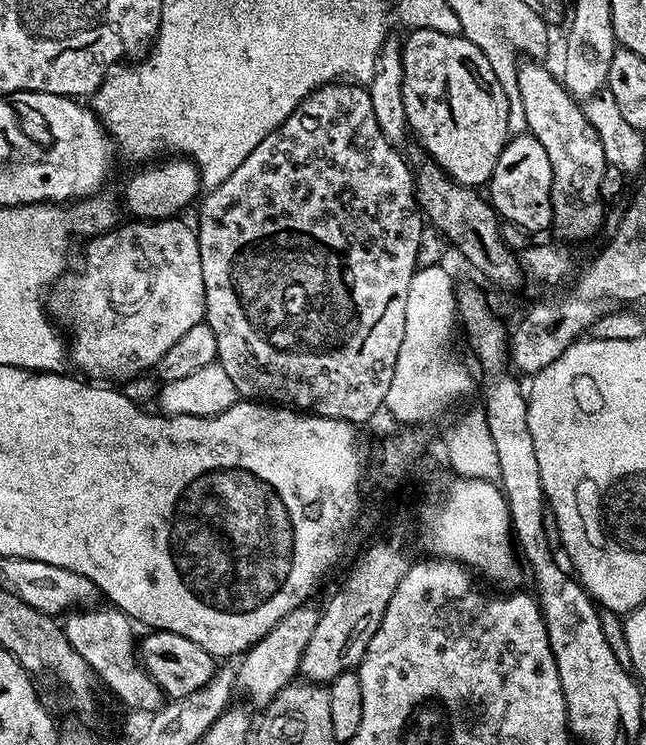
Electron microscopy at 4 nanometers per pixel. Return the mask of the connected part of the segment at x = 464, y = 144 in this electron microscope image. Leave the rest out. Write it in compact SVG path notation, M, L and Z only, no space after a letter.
M413 28L407 34L409 36L402 40L400 57L402 58L402 106L406 110L411 135L416 135L417 140L428 151L427 157L435 161L451 180L465 184L467 188L479 189L481 186L487 185L488 181L492 179L494 166L498 166L498 154L502 154L502 150L510 139L507 128L510 102L507 101L506 93L502 90L501 83L498 82L498 75L494 74L494 69L490 66L490 62L487 61L486 54L483 53L482 49L474 46L474 42L470 42L462 34L451 36L450 34L442 34L433 28Z

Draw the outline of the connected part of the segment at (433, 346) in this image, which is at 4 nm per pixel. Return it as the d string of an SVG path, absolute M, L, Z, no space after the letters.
M443 263L425 268L417 267L414 278L410 278L410 294L406 294L406 334L402 334L402 350L398 350L398 362L390 390L386 390L384 408L404 426L424 426L427 420L440 416L455 400L460 400L472 388L472 376L464 364L452 353L452 327L456 328L457 281L452 281Z

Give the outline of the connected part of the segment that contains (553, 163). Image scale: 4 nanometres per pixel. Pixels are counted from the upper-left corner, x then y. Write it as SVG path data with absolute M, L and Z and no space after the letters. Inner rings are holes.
M524 62L519 65L517 70L518 88L521 91L522 104L525 107L526 122L528 123L527 131L534 138L538 138L538 142L542 142L542 146L545 148L546 154L550 158L550 166L552 167L552 228L556 230L560 228L561 237L559 236L559 239L561 241L572 242L568 240L584 240L587 236L594 235L604 224L604 208L606 208L606 201L600 197L600 183L602 182L602 174L604 173L606 163L603 156L602 142L598 138L598 130L594 130L594 126L590 126L584 109L577 102L577 99L572 97L571 93L564 88L563 83L561 83L555 75L552 77L542 65L544 64L540 62Z

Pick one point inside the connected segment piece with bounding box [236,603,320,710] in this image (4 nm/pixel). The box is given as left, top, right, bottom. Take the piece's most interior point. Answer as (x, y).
(263, 671)

